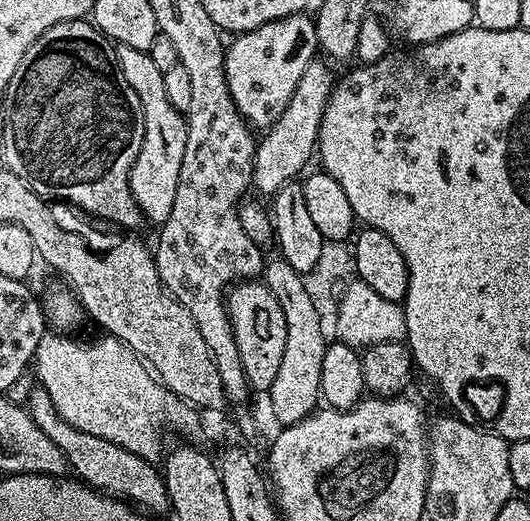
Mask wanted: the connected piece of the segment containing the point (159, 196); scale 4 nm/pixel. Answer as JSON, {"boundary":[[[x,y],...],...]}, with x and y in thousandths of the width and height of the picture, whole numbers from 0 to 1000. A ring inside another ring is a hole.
{"boundary":[[[221,86],[226,134],[234,134],[234,150],[249,173],[257,173],[257,188],[264,188],[264,203],[272,211],[272,273],[264,273],[264,296],[257,296],[257,311],[249,311],[245,363],[264,395],[270,417],[291,434],[304,434],[317,411],[325,411],[325,388],[332,380],[332,349],[340,349],[340,319],[347,313],[347,280],[355,280],[355,250],[351,225],[325,196],[317,196],[317,180],[309,175],[309,138],[294,119],[287,119],[281,100],[249,96],[249,88]]]}

